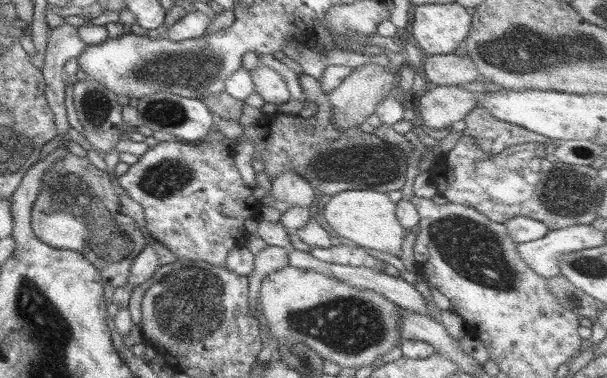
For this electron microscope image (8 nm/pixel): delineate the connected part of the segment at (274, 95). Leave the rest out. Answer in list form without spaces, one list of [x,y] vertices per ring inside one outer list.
[[[263,64],[247,71],[250,74],[254,84],[254,93],[259,94],[265,102],[269,104],[280,105],[289,101],[289,91],[281,75]]]

